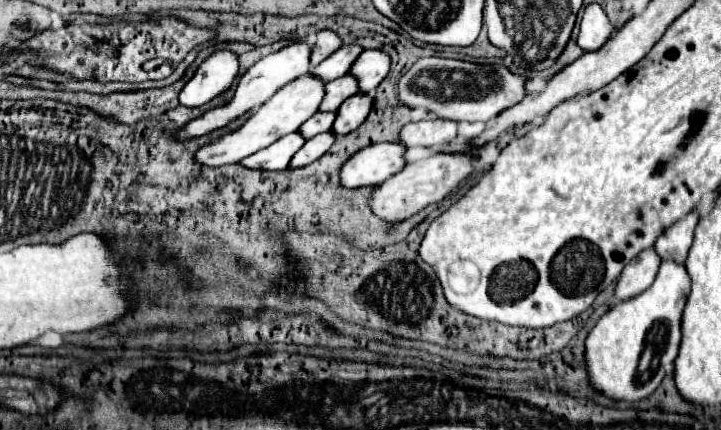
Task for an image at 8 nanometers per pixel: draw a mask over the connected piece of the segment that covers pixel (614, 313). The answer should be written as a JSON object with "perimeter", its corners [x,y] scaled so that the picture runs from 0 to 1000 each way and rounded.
{"perimeter":[[[918,607],[915,630],[910,635],[910,653],[893,681],[882,686],[879,695],[860,700],[827,751],[827,760],[818,770],[813,788],[813,844],[816,844],[818,891],[824,905],[835,909],[849,928],[885,933],[899,923],[915,895],[921,872],[932,863],[935,835],[940,826],[940,807],[946,788],[943,742],[957,672],[960,672],[960,653],[951,621],[940,607]]]}

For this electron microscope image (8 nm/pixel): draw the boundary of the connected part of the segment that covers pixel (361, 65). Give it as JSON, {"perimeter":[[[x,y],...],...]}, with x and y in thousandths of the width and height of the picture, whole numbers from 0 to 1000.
{"perimeter":[[[508,114],[497,142],[491,142],[485,170],[497,179],[497,202],[502,216],[519,216],[524,207],[524,193],[541,170],[541,128],[530,123],[524,114]]]}

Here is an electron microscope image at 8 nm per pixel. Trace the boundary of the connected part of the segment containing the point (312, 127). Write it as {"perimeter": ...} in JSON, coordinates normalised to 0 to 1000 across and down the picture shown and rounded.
{"perimeter":[[[441,258],[424,286],[419,286],[416,309],[422,314],[422,323],[430,323],[430,319],[436,319],[441,309],[458,305],[460,291],[463,291],[463,272],[466,272],[466,263],[447,263],[447,258]]]}

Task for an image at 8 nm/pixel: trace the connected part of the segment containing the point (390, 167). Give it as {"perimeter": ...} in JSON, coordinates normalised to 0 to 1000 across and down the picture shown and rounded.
{"perimeter":[[[521,333],[499,347],[472,402],[477,435],[502,435],[502,430],[524,430],[541,416],[558,384],[563,342],[558,333]]]}

